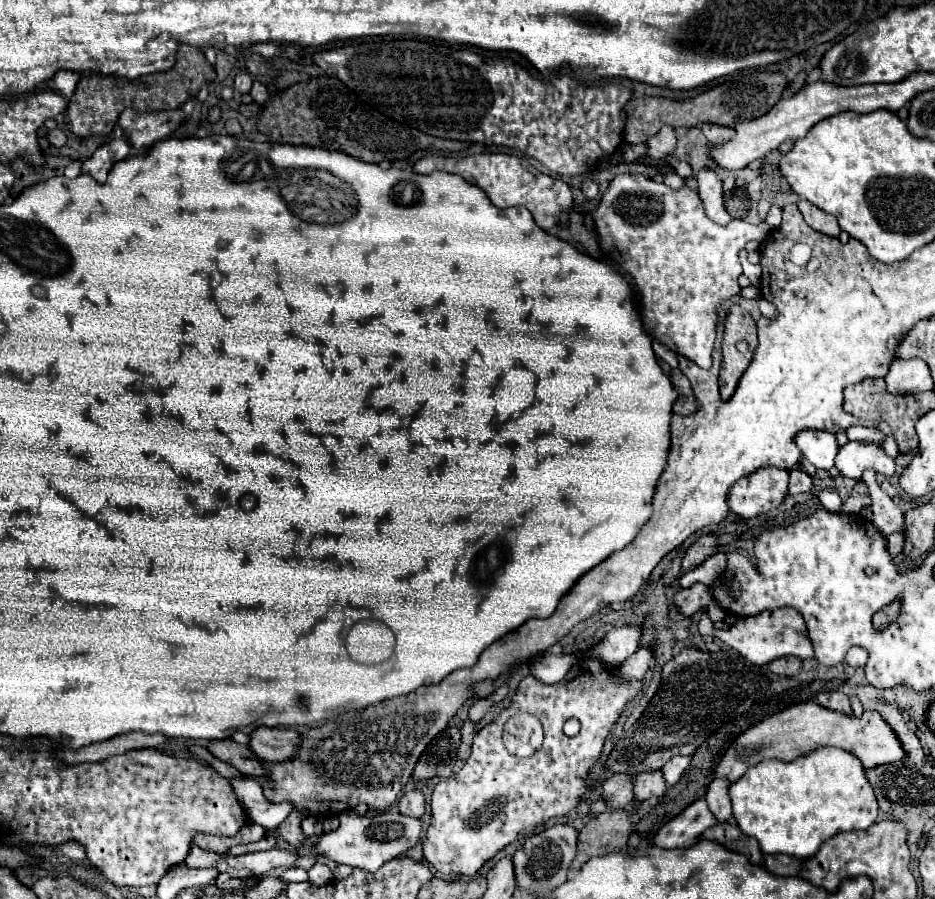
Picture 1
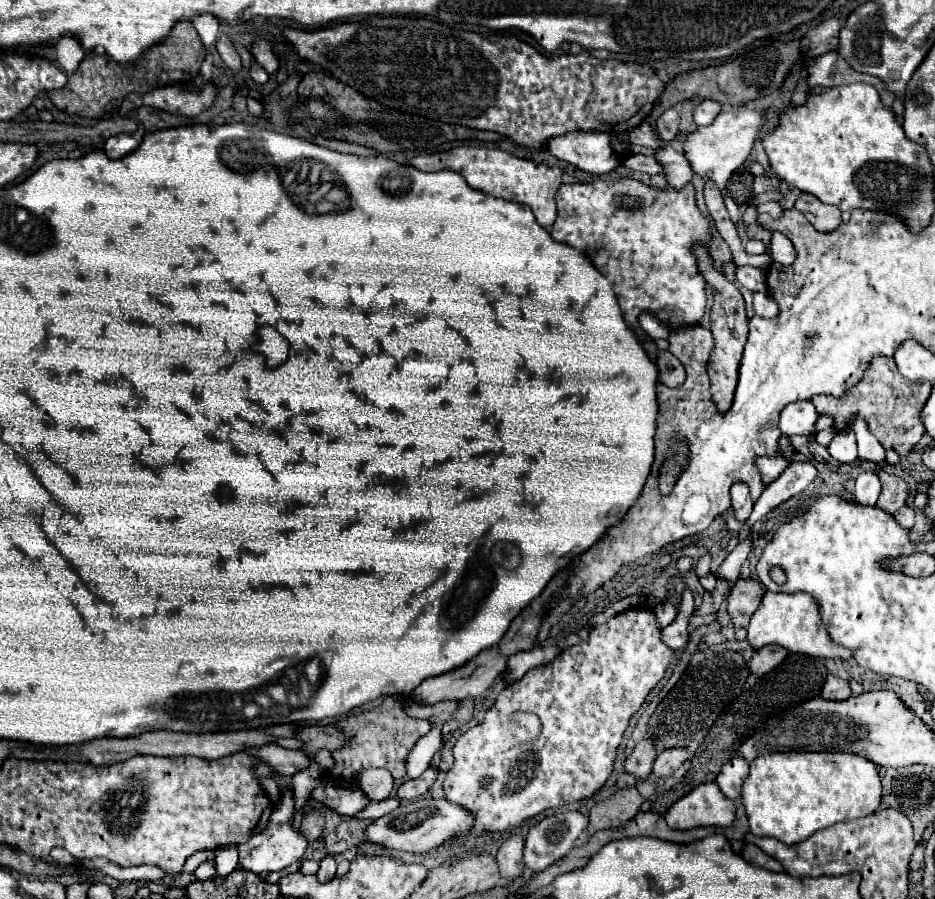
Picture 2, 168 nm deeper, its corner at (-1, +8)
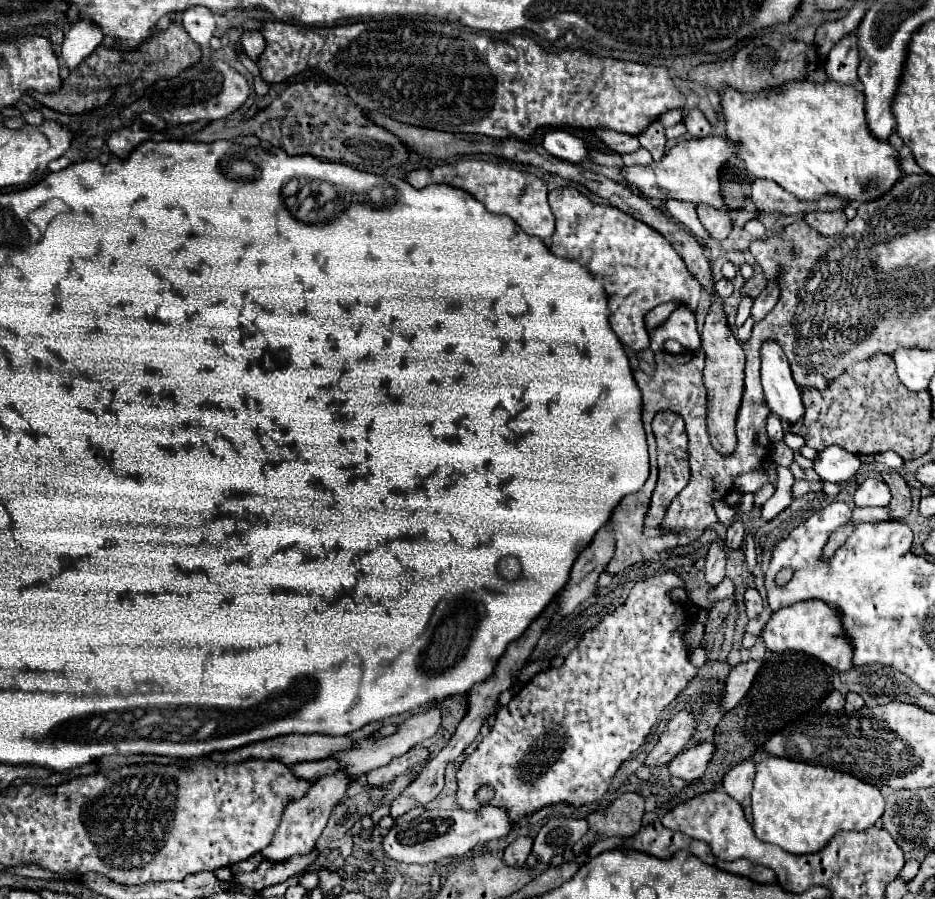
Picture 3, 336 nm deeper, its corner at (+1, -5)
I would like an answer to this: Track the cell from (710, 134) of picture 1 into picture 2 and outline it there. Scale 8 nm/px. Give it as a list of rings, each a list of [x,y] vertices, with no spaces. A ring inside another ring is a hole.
[[[705,99],[697,105],[697,109],[693,113],[693,119],[695,119],[697,125],[711,125],[713,119],[719,115],[719,111],[721,111],[721,105],[717,101]]]

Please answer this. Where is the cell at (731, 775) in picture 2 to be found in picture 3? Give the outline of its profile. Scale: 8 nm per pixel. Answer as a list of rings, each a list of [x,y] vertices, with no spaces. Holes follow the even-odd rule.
[[[747,760],[737,766],[733,766],[725,778],[723,778],[723,790],[735,798],[737,802],[743,802],[749,798],[753,788],[753,776],[755,776],[755,762]]]

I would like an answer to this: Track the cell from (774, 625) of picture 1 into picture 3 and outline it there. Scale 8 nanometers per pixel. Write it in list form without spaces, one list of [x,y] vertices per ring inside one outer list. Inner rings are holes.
[[[803,600],[773,612],[767,624],[763,626],[759,638],[763,640],[767,652],[773,652],[773,654],[783,654],[787,650],[803,652],[819,658],[839,672],[845,672],[851,668],[851,644],[841,634],[843,634],[843,626],[841,626],[841,620],[837,618],[837,612],[833,612],[821,600]]]

